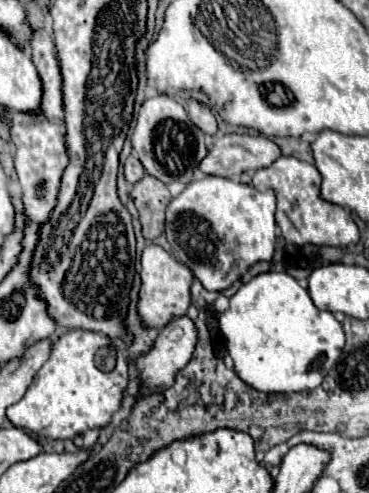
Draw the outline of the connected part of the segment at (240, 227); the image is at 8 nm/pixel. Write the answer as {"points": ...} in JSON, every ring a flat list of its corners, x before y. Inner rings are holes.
{"points":[[203,176,187,184,187,188,169,202,165,234,171,248,177,254,177,260,185,266,191,266,195,278,211,292,221,292,231,288,253,264,271,260,275,250,275,194,273,190,259,192,249,184,233,182,219,176]]}

